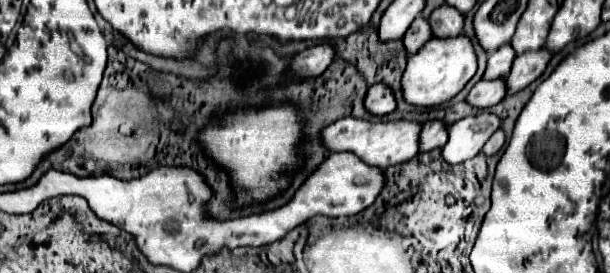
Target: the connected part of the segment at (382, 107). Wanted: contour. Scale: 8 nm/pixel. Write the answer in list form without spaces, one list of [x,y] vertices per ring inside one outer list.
[[[374,84],[368,88],[368,96],[364,98],[364,106],[374,116],[386,116],[396,108],[394,94],[386,84]]]

